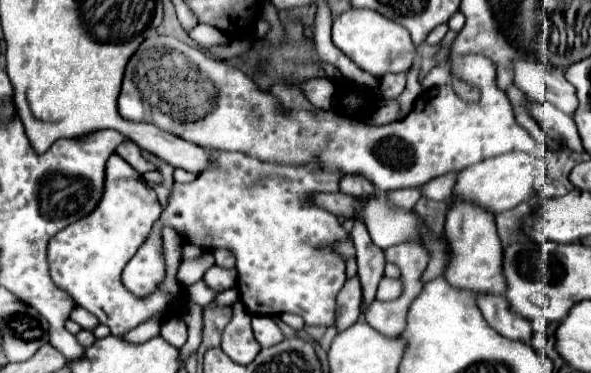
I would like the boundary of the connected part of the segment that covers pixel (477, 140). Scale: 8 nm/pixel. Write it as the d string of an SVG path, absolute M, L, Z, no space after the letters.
M148 36L140 48L132 54L128 66L126 66L126 72L124 72L124 82L122 82L122 92L120 92L120 98L118 98L118 112L122 118L130 120L130 122L150 122L150 124L156 124L158 128L182 138L182 140L188 140L188 142L194 142L206 150L224 150L224 152L242 152L246 156L254 156L262 162L274 162L274 164L290 164L290 166L312 166L312 168L318 168L318 170L324 170L324 172L336 172L342 174L342 176L366 176L366 180L370 180L378 192L390 192L390 190L400 190L400 188L418 188L422 184L426 184L428 180L432 178L438 178L442 174L448 174L448 172L460 172L462 168L466 166L472 166L480 160L486 160L486 158L492 158L492 156L498 156L498 154L506 154L506 152L526 152L530 156L538 156L542 162L546 162L544 158L544 148L514 120L514 112L512 112L512 106L510 106L510 100L506 96L506 92L502 92L498 86L496 86L496 68L494 68L494 62L488 60L486 56L478 56L478 54L466 54L466 56L454 56L450 60L450 66L452 66L452 76L456 80L464 80L472 86L476 86L480 90L480 102L478 104L466 104L460 100L460 96L454 92L454 88L450 84L446 86L436 86L436 88L430 88L426 90L426 94L422 92L414 106L412 106L412 112L404 118L404 120L398 120L398 122L390 122L390 124L382 124L382 126L372 126L372 124L360 124L360 122L354 122L352 118L348 116L342 116L334 110L322 110L322 108L312 108L312 110L286 110L282 106L282 102L266 92L266 90L260 90L256 86L256 82L252 78L248 78L242 70L234 68L234 66L228 66L224 62L218 62L218 60L212 60L208 58L204 52L200 52L198 48L190 48L186 46L184 42L172 38L172 36Z

